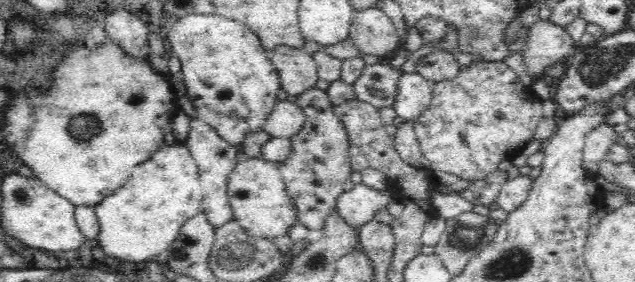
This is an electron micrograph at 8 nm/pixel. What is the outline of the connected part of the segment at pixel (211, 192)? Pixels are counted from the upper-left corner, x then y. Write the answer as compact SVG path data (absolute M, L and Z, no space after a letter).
M191 117L191 130L188 132L188 137L183 142L188 147L191 157L195 160L199 170L199 177L202 181L202 190L204 197L201 208L205 214L207 221L218 228L233 219L233 210L231 209L228 189L228 177L233 167L239 163L237 151L239 147L231 146L229 142L223 140L211 125L200 121L197 117Z

